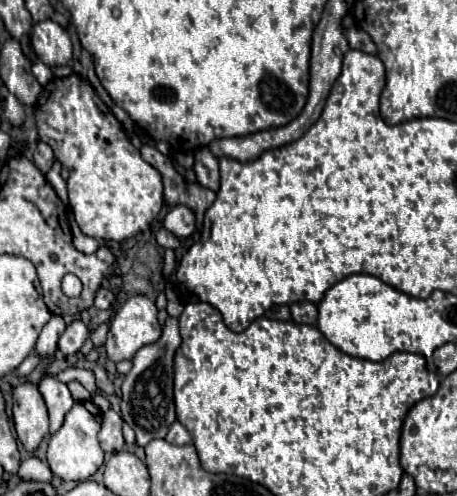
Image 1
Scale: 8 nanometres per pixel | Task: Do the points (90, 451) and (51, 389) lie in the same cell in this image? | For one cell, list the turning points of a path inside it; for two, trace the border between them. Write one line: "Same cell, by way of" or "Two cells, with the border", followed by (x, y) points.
Two cells, with the border (50, 434), (56, 433), (61, 428), (65, 415), (67, 415), (76, 402)

